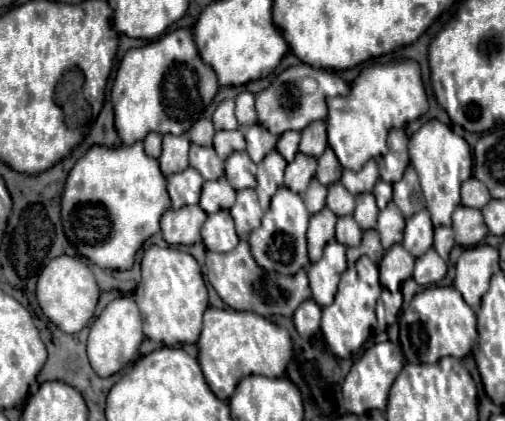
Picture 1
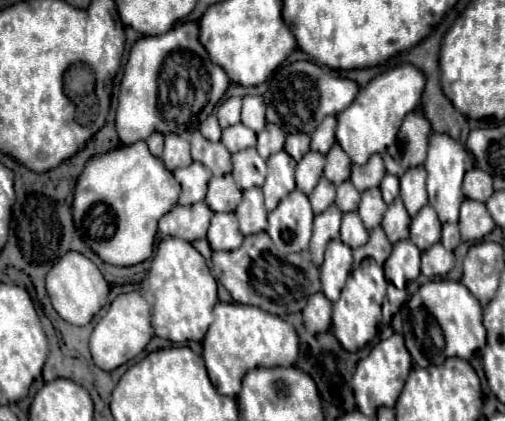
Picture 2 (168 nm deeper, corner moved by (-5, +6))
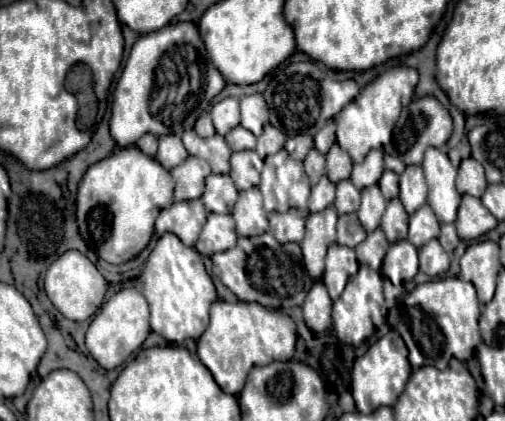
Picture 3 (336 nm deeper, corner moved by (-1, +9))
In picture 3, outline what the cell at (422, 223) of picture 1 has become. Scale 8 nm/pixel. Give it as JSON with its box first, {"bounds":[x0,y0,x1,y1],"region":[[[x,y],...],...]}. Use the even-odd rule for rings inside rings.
{"bounds":[409,204,439,248],"region":[[[423,204],[415,214],[409,218],[409,242],[417,248],[427,244],[429,240],[439,236],[439,220],[435,218],[429,204]]]}

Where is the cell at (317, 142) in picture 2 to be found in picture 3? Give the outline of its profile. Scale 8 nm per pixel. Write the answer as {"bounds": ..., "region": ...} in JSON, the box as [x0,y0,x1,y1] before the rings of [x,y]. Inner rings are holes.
{"bounds":[315,120,335,154],"region":[[[327,120],[323,124],[323,128],[315,134],[315,148],[321,152],[321,154],[327,154],[329,148],[335,144],[335,122],[333,120]]]}

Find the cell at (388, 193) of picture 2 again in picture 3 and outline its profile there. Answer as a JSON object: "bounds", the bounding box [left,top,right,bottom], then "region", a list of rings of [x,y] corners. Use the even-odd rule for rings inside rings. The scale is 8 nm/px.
{"bounds":[379,170,399,200],"region":[[[385,170],[385,172],[383,172],[383,176],[381,176],[381,180],[379,180],[379,188],[381,188],[385,200],[391,200],[391,198],[395,198],[395,196],[399,194],[397,180],[399,180],[399,176],[397,176],[395,172],[391,172],[391,170]]]}

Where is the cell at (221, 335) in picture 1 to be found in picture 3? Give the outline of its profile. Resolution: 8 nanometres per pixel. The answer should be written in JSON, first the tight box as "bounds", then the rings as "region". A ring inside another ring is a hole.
{"bounds":[197,300,295,394],"region":[[[215,300],[211,304],[211,322],[197,342],[197,354],[225,394],[239,394],[247,380],[247,372],[253,366],[291,360],[295,340],[295,322],[282,310],[265,308],[255,302],[231,304],[225,300]]]}

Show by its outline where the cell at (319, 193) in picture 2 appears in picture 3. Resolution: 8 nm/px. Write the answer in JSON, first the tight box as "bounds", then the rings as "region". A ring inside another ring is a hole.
{"bounds":[309,176,335,212],"region":[[[321,176],[321,180],[311,188],[309,212],[321,212],[327,206],[331,206],[333,200],[335,200],[335,184],[327,176]]]}

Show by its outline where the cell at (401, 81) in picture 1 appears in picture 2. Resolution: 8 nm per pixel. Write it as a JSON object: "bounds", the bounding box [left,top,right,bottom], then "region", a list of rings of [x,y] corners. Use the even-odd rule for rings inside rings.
{"bounds":[337,65,423,165],"region":[[[403,65],[377,75],[359,91],[357,99],[341,115],[337,115],[337,143],[353,163],[365,165],[373,153],[385,153],[389,145],[397,142],[397,131],[405,115],[419,105],[423,87],[423,73],[413,65]]]}

